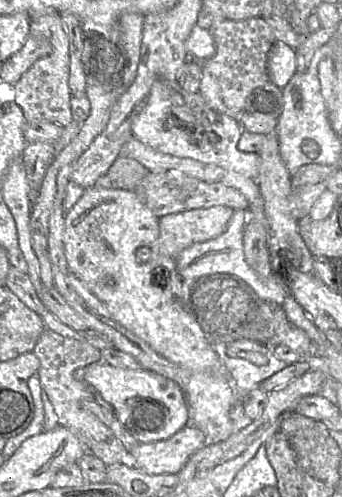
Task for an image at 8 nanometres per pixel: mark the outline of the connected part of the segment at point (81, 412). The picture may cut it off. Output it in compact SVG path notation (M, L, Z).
M46 328L41 334L33 353L38 357L40 361L40 367L38 375L42 389L45 391L49 400L51 401L55 414L58 418L59 425L67 428L72 432L83 445L86 453L91 453L101 459L107 467L112 465L129 461L129 454L121 444L121 442L115 437L113 432L103 422L101 422L96 415L92 412L84 409L80 402L82 400L94 400L94 389L84 381L84 368L88 365L102 361L101 352L91 344L80 341L73 338L64 337L51 329Z

